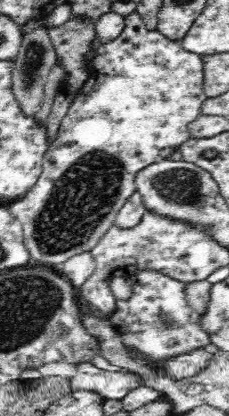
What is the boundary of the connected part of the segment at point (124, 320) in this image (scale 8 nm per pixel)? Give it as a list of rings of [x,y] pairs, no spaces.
[[[145,268],[132,277],[131,297],[115,300],[117,306],[111,316],[104,316],[90,303],[87,304],[87,309],[97,317],[107,319],[112,328],[119,332],[122,344],[126,348],[144,356],[145,364],[155,367],[159,375],[165,375],[165,369],[161,369],[161,364],[165,360],[189,354],[193,350],[212,344],[207,332],[201,327],[201,315],[188,305],[185,298],[185,284],[186,282],[173,280],[160,272]]]

